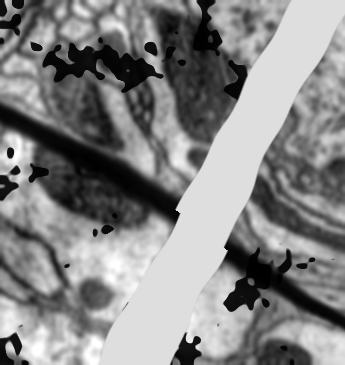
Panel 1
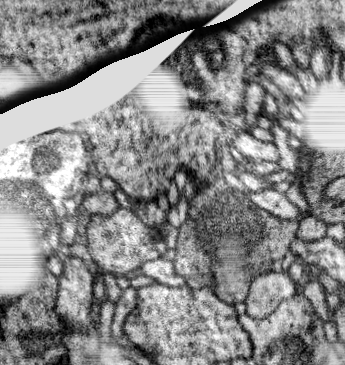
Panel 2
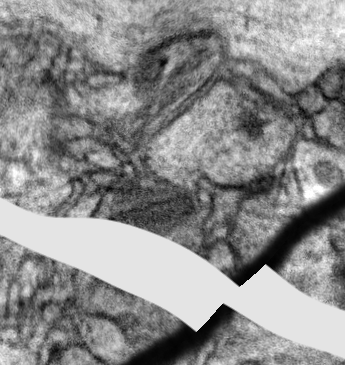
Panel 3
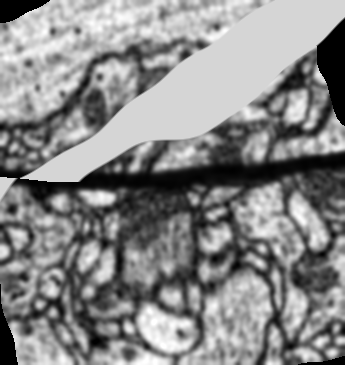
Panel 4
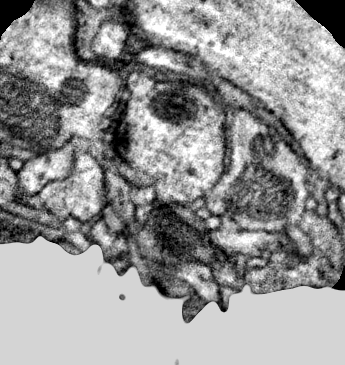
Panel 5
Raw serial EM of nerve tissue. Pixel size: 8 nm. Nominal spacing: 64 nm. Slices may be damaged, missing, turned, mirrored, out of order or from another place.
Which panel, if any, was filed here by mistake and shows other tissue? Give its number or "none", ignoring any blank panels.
1

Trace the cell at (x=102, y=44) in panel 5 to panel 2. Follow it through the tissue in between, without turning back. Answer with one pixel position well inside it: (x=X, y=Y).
(x=144, y=145)

